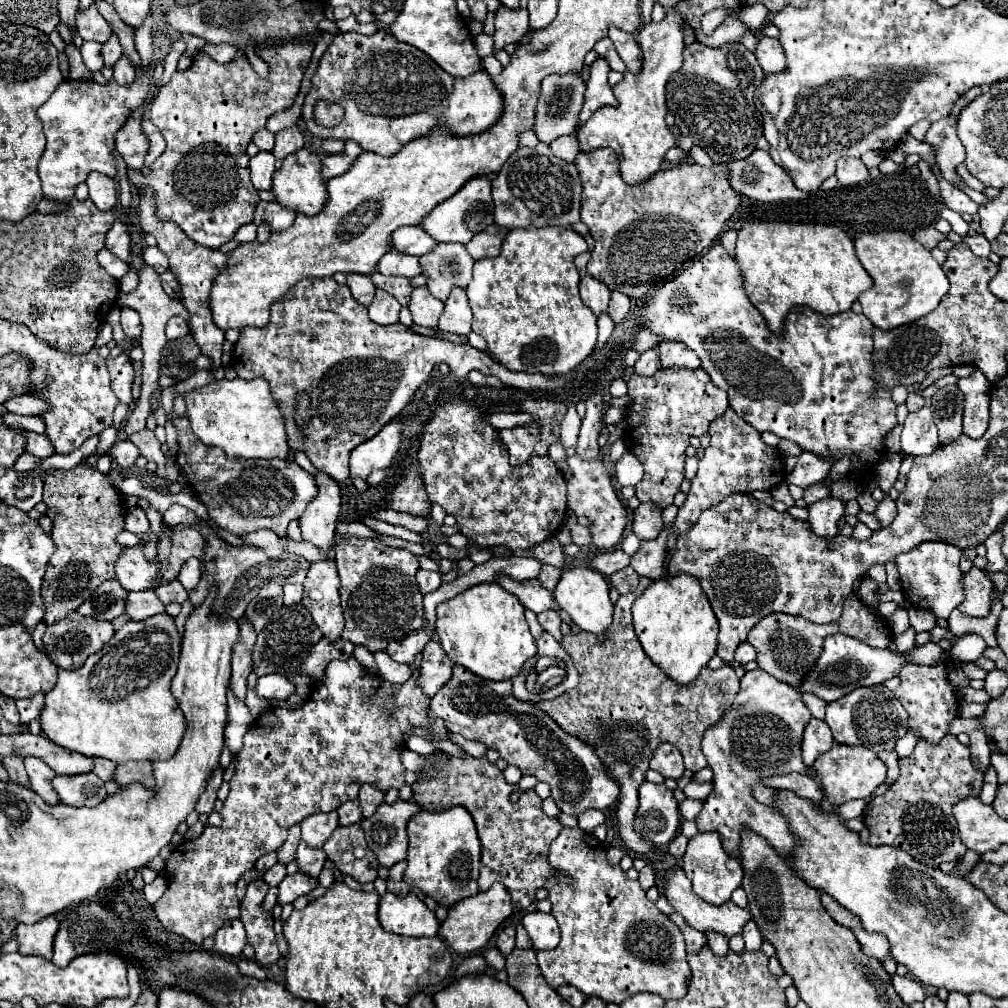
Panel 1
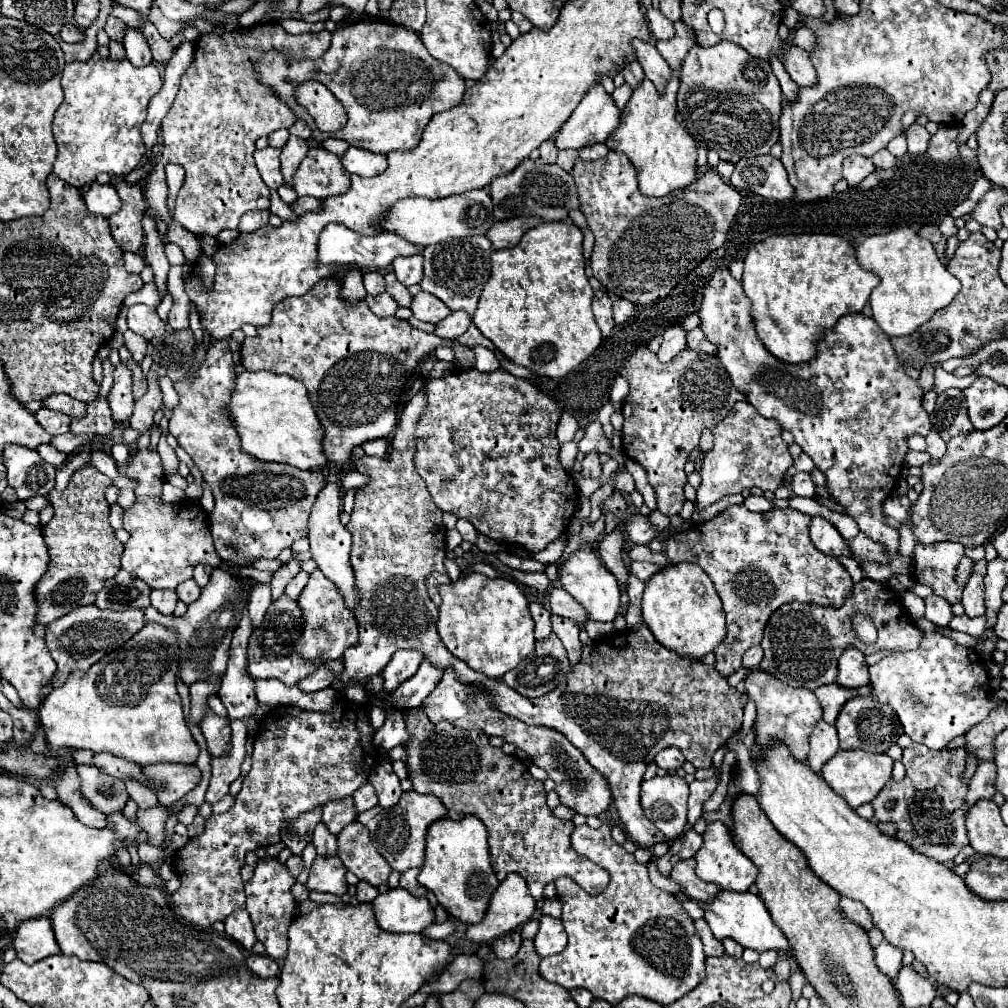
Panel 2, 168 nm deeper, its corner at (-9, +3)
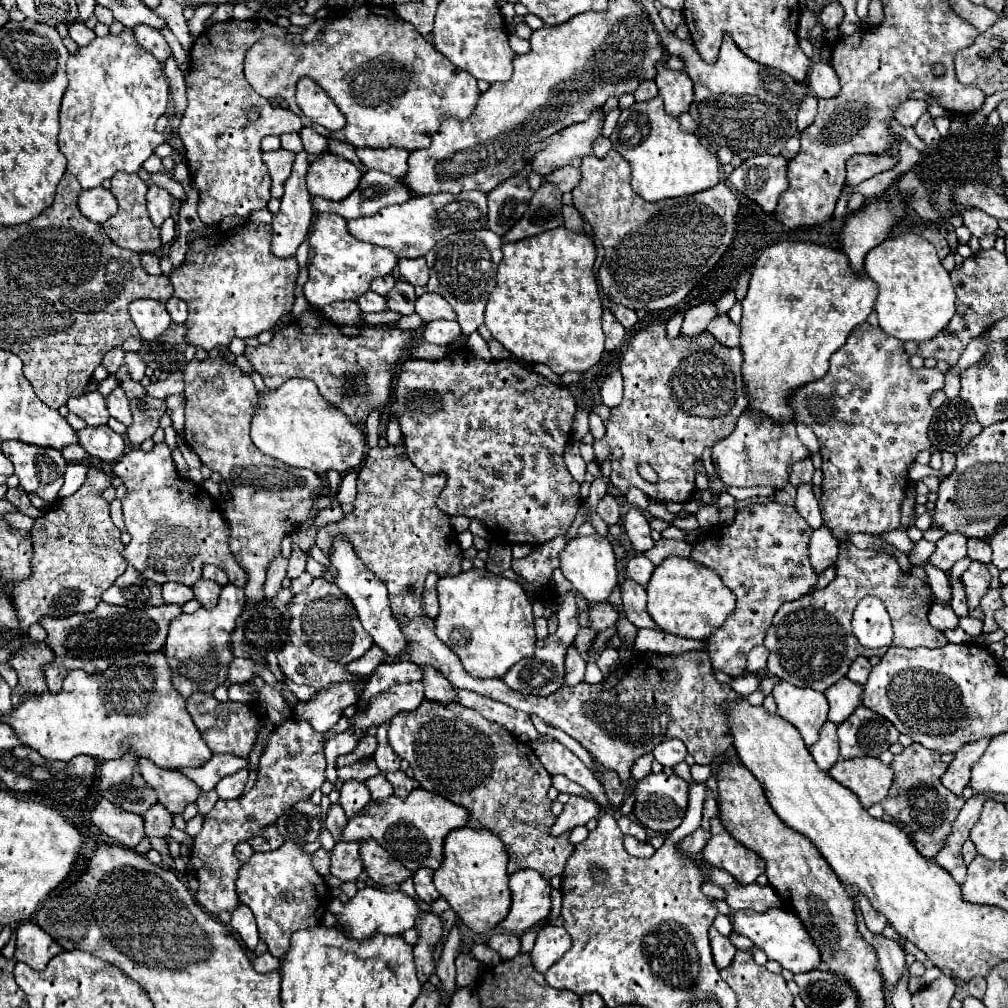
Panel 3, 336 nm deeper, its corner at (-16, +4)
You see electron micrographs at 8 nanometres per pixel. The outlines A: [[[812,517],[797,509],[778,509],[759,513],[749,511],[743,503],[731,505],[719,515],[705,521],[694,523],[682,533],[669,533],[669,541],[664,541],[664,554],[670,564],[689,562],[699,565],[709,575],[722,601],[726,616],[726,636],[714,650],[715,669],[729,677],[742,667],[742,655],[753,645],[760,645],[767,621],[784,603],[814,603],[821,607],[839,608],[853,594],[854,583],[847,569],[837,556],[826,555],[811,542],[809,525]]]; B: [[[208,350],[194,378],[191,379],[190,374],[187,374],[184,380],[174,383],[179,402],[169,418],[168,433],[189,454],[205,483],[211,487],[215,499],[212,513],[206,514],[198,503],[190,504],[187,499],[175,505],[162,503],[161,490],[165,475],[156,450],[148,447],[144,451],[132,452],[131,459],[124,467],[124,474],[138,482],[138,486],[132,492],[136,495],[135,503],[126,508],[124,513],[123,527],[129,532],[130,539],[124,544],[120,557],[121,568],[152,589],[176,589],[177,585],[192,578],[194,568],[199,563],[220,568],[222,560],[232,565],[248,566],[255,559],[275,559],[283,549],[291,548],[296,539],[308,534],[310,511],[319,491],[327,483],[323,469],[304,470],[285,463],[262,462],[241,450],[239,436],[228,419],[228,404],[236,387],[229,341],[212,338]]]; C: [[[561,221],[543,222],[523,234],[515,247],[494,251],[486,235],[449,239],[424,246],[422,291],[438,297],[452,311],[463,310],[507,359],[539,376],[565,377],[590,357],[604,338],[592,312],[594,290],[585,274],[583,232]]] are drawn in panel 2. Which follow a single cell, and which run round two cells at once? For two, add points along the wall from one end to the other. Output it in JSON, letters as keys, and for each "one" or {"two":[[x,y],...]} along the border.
{"A":"one","B":{"two":[[209,515],[209,529],[213,546],[216,553],[222,559]]},"C":{"two":[[493,250],[489,256],[489,276],[478,296],[473,316]]}}

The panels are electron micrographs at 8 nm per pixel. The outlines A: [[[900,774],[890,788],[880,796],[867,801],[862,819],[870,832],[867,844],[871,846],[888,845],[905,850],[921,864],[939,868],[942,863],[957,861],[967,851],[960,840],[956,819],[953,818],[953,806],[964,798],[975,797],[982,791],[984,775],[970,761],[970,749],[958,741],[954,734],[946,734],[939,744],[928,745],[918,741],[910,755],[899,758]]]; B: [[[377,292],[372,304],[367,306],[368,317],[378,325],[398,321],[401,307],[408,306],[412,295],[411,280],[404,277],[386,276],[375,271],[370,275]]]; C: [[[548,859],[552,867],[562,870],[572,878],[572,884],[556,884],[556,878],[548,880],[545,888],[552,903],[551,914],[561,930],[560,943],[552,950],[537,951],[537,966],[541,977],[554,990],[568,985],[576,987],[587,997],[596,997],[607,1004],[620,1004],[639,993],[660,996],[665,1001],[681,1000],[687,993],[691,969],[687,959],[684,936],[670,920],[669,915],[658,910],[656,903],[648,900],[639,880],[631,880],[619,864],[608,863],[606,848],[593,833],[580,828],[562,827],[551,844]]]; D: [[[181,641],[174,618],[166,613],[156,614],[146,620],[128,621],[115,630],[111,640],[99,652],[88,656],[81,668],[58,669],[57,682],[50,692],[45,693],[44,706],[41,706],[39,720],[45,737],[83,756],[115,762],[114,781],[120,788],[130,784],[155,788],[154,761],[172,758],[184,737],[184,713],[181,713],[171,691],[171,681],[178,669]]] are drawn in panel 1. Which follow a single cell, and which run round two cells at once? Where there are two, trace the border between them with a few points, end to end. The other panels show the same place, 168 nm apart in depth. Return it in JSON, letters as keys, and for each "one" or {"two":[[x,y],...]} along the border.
{"A":"one","B":{"two":[[377,289],[387,291],[401,306]]},"C":"one","D":{"two":[[152,763],[149,760],[128,760],[117,765]]}}

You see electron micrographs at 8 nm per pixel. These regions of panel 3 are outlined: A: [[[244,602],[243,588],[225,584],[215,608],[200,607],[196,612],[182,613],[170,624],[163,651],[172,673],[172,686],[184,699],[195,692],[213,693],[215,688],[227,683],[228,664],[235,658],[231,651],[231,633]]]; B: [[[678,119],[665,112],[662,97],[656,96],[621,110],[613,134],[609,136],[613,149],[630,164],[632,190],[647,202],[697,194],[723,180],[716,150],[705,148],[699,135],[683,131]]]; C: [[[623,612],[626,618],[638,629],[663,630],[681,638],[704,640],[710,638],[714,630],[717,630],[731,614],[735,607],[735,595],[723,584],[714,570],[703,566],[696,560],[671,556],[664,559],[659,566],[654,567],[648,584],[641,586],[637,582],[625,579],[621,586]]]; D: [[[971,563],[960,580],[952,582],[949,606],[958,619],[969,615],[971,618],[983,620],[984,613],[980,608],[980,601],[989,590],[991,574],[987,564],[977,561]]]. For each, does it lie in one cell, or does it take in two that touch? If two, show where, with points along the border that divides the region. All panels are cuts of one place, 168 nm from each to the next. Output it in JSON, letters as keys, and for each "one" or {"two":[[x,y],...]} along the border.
{"A":"one","B":"one","C":{"two":[[645,586],[646,610],[658,628]]},"D":{"two":[[961,580],[965,597],[969,614]]}}

